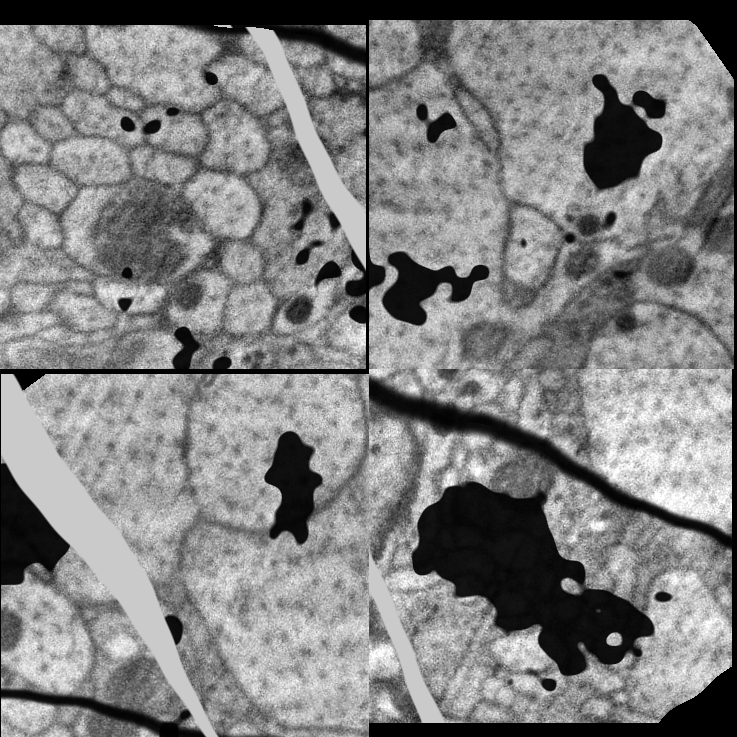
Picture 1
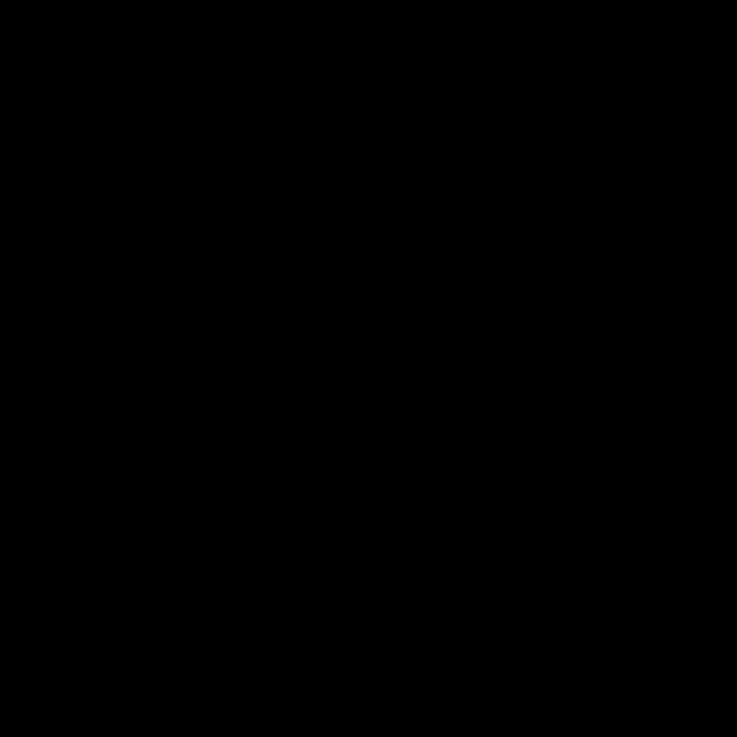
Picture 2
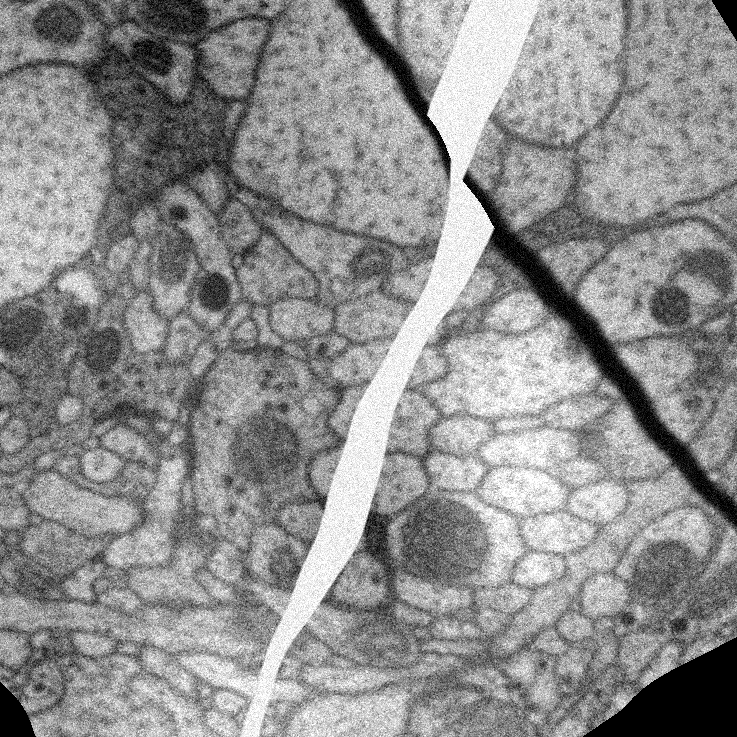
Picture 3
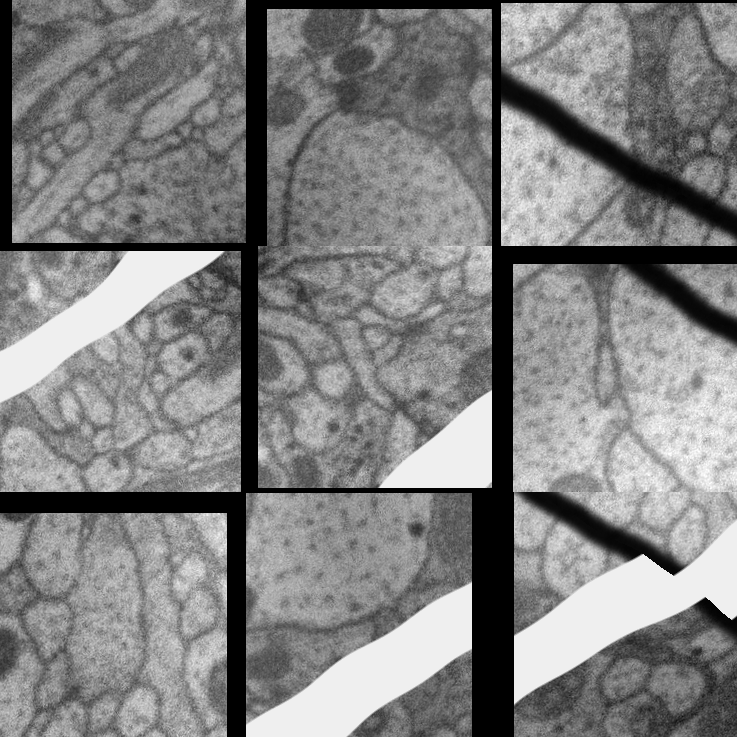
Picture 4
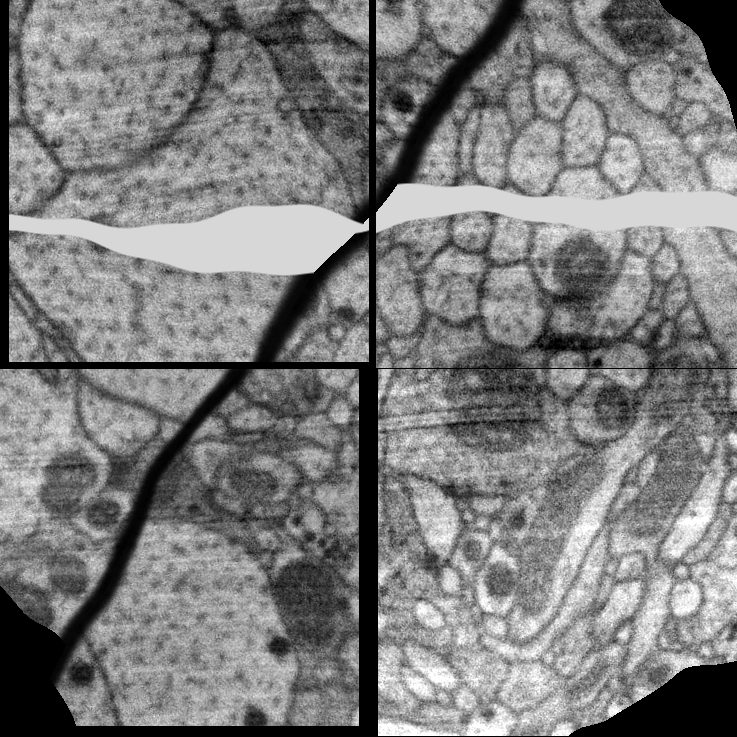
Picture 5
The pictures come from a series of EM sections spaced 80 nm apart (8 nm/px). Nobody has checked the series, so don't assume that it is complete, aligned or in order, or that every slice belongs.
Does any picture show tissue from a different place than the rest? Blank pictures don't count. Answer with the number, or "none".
none

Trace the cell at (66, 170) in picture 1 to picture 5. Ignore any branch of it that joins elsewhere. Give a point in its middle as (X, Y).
(535, 161)

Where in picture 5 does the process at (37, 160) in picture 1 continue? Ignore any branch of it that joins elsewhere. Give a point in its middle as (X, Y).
(554, 90)

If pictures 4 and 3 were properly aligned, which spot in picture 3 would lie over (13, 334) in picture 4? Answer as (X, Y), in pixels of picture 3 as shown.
(16, 364)

